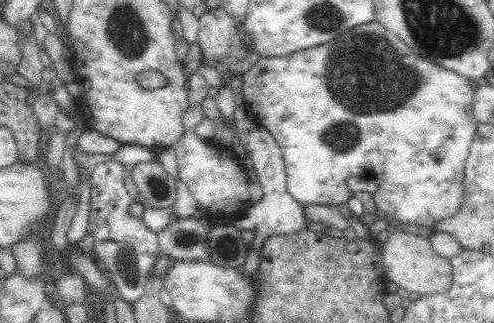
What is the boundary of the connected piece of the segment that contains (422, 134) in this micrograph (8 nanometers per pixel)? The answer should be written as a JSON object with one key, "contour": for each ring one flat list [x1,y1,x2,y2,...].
{"contour":[[374,20,358,24,337,35,330,42,318,47,298,51,286,57,270,59,255,59,248,71,243,74,243,89,245,107,248,113,258,123,266,127,278,142,281,149,285,174,287,175,288,190,302,205,304,202,327,204,332,207,346,207,354,195,354,189,348,186,348,179,352,177,378,178,380,189,374,193,375,205,378,214,387,215,389,218,398,219,404,223,424,225,431,227,431,223,442,216,455,212,459,199,458,181,462,179,462,163,466,159,466,151,474,130,478,123,473,115,473,89,472,80,458,75,455,71,446,69,432,63,410,49,397,35,388,31]]}

